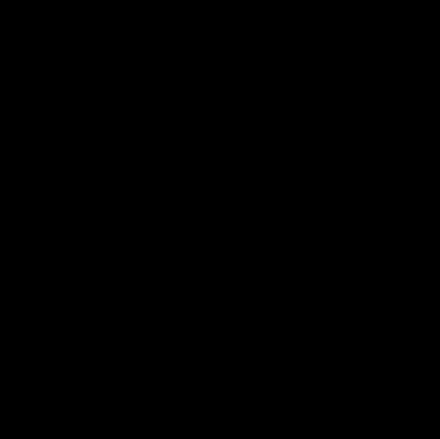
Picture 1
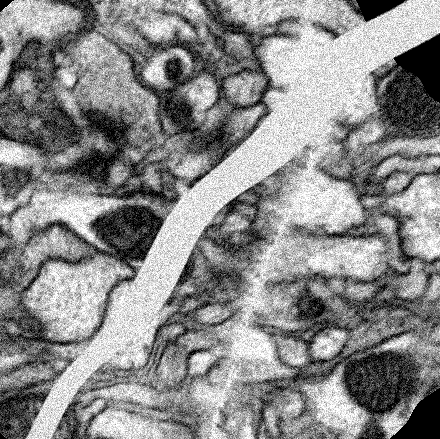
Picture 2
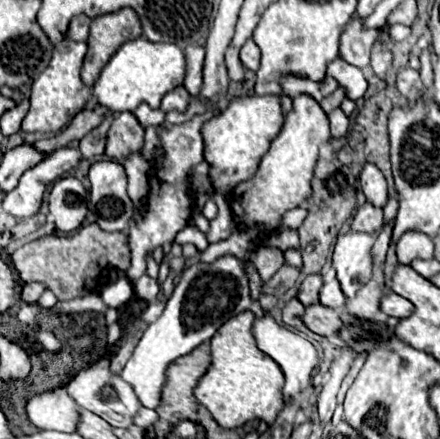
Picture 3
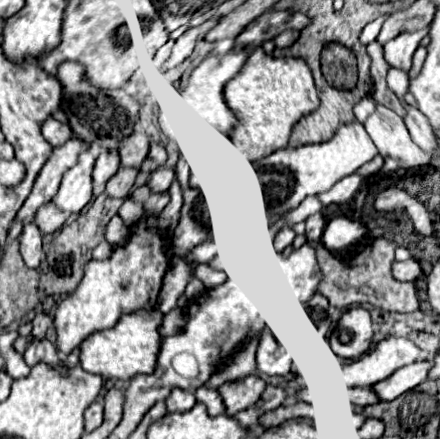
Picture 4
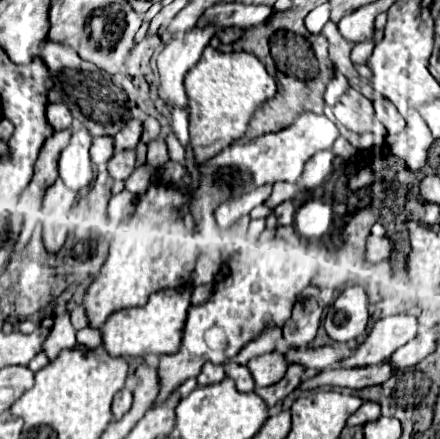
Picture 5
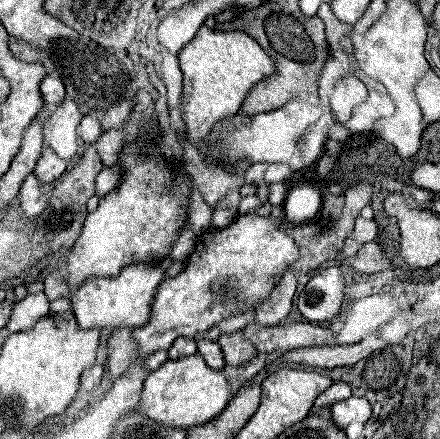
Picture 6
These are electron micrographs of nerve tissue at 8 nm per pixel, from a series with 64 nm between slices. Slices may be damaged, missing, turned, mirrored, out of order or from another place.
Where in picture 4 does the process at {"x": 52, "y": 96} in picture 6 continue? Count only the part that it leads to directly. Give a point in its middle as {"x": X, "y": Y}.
{"x": 57, "y": 134}

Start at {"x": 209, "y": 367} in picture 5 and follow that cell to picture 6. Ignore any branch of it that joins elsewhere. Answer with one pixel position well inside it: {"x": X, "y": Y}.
{"x": 183, "y": 348}

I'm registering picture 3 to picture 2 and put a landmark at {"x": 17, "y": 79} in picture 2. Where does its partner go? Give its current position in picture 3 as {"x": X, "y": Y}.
{"x": 29, "y": 344}

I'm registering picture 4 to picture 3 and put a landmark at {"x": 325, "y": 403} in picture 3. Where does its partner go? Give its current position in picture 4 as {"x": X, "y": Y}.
{"x": 182, "y": 53}

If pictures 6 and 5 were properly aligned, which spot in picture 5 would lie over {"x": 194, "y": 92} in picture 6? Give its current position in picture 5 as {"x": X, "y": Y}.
{"x": 201, "y": 115}

